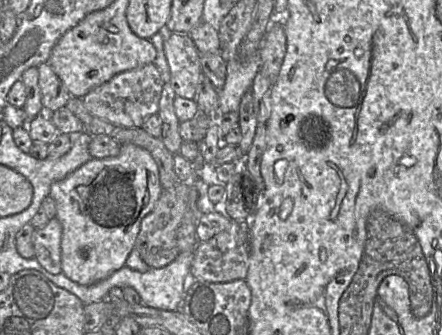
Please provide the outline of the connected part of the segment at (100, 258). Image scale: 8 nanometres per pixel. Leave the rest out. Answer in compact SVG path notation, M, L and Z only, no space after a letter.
M121 144L117 156L92 158L64 179L54 182L50 197L56 203L56 218L62 226L61 268L70 280L90 285L122 268L135 247L142 219L154 208L162 193L158 166L152 155L134 144Z

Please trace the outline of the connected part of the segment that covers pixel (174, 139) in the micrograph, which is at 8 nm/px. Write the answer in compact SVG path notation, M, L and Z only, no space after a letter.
M170 82L165 83L161 94L158 111L162 121L162 135L160 139L173 155L180 151L180 147L183 142L179 132L180 121L175 113L175 97L176 94Z

